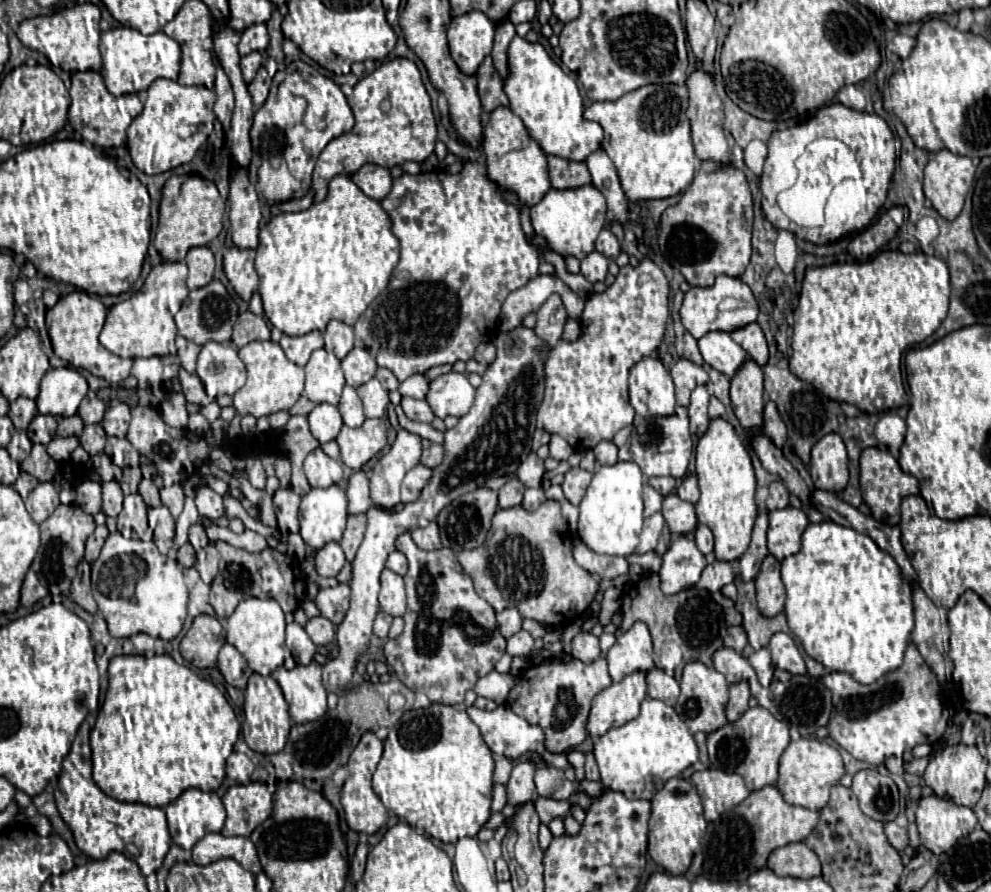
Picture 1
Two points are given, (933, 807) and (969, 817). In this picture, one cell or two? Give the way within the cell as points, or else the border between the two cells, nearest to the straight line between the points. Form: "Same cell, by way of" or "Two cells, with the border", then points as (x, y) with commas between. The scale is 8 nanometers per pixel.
Same cell, by way of (951, 807)

